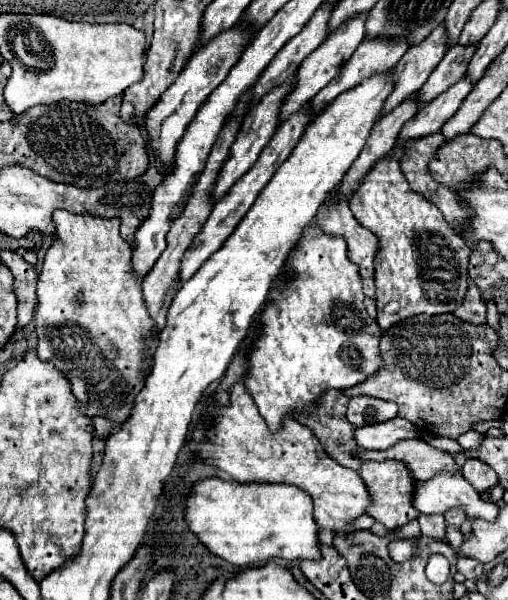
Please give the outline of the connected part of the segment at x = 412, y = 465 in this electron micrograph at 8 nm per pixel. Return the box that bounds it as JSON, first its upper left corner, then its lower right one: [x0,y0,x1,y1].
[355,439,457,481]

